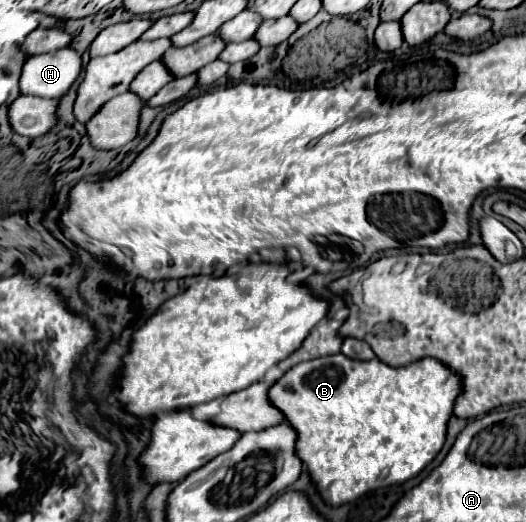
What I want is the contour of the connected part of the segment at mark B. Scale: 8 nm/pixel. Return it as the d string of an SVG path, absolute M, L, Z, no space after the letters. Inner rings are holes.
M333 354L301 362L287 370L269 388L269 400L287 418L289 426L295 428L295 454L307 468L319 498L327 506L341 506L355 502L371 490L415 478L443 448L447 420L451 418L453 402L459 392L459 376L435 358L423 358L409 366L391 368L377 358L357 362L343 354Z

